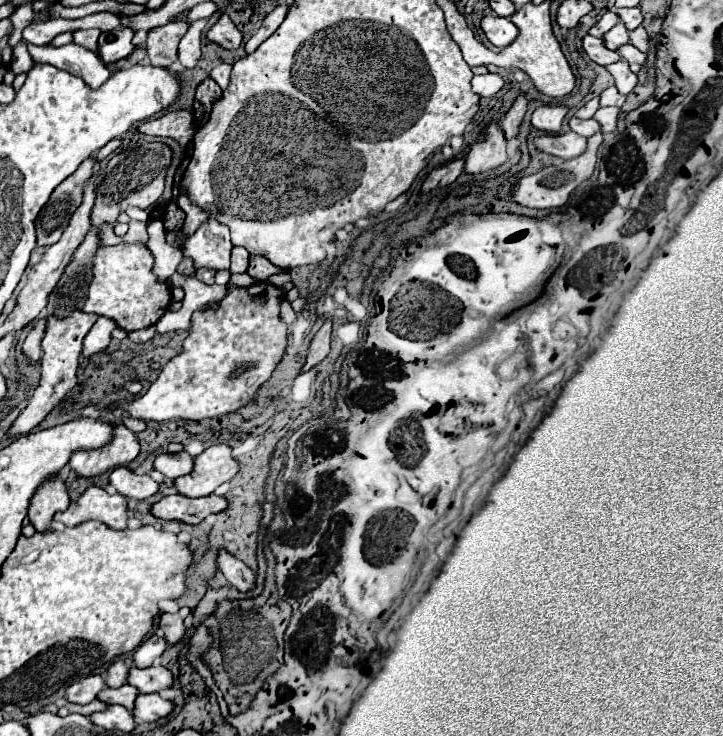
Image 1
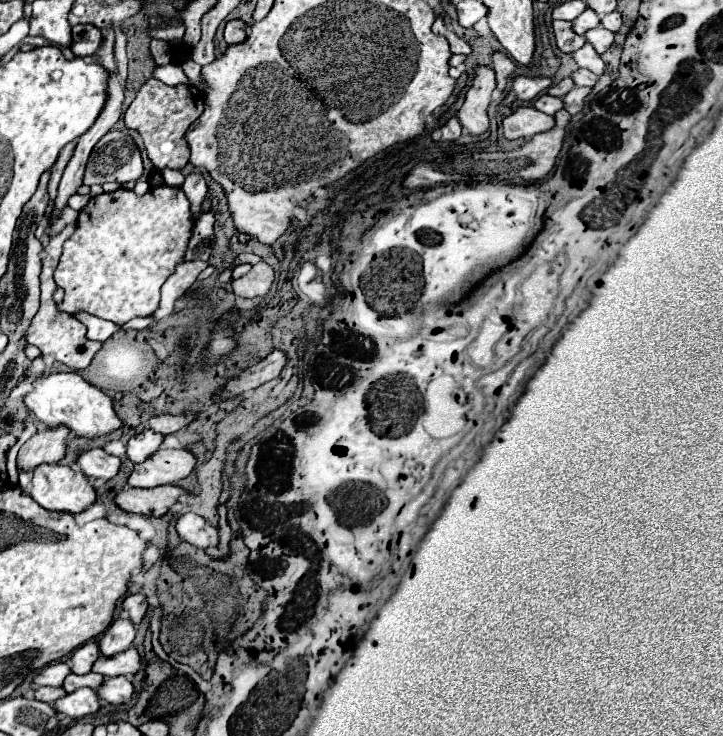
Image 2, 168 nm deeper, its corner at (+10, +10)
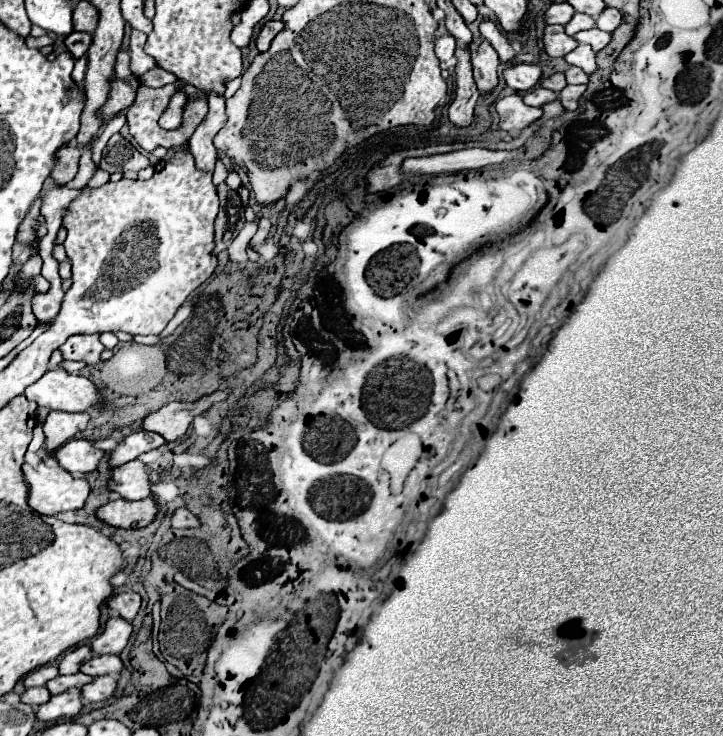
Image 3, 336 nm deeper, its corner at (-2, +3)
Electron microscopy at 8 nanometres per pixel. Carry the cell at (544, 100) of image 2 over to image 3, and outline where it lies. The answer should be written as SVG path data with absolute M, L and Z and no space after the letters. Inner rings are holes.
M536 87L532 91L528 91L524 95L524 101L530 105L530 107L544 107L546 103L552 103L556 101L556 93L550 91L550 89L544 89L544 87Z

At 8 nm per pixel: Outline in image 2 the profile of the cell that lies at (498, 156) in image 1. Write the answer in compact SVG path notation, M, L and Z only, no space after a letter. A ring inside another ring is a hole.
M476 66L474 80L466 92L462 108L458 110L460 124L468 134L482 134L488 130L490 120L486 108L490 104L490 96L494 88L496 88L494 70L490 66Z

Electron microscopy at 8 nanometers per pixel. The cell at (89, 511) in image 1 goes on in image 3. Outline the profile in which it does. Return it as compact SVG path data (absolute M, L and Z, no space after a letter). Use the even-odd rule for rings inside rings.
M24 463L22 471L26 483L30 485L28 503L40 515L58 515L82 509L90 495L86 479L76 479L58 465L40 463L38 467L32 467Z

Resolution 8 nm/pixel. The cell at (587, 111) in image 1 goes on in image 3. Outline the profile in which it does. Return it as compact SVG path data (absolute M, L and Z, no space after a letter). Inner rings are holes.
M556 73L556 75L548 77L548 79L542 79L542 83L540 83L540 85L542 85L542 87L548 87L550 91L560 93L568 83L566 83L566 77L564 77L562 73Z

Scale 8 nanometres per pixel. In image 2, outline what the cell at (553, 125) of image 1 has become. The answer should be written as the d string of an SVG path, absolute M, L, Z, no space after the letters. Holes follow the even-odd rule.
M512 76L512 90L522 102L532 102L552 86L546 76Z

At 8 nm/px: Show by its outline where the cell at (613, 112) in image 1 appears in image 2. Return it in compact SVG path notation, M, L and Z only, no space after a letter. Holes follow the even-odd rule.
M574 86L570 92L566 92L566 94L562 96L564 108L566 108L570 114L578 114L578 112L582 110L584 98L586 98L588 94L590 94L590 88L586 88L586 86L582 86L582 88Z

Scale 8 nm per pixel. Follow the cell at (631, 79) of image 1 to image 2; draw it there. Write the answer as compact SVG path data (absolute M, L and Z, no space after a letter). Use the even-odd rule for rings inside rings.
M584 44L582 48L578 48L576 52L570 54L574 58L574 62L580 66L580 68L588 68L590 72L594 74L602 74L606 70L600 54L596 54L596 50L592 50L592 46Z

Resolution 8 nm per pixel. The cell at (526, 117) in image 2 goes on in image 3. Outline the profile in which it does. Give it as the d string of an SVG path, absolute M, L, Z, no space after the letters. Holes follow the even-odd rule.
M520 95L504 97L496 103L496 111L500 117L500 129L508 133L520 133L542 117L542 109L528 107Z

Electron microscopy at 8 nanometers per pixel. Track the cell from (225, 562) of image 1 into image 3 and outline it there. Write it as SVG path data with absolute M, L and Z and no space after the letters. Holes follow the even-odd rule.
M180 507L174 515L172 515L172 527L176 527L176 529L196 529L196 527L200 527L202 523L200 523L200 519L196 517L196 515L192 515L188 509L184 509L184 507Z

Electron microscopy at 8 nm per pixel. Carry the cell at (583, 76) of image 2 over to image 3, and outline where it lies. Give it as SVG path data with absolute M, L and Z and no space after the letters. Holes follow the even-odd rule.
M570 67L566 71L566 81L572 83L572 85L588 85L588 75L582 71L582 69L576 69L576 67Z

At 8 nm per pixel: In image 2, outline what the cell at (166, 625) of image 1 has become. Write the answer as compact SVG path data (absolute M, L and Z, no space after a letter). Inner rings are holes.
M126 594L122 598L122 608L128 612L128 616L134 624L140 624L148 612L148 604L146 604L144 594Z

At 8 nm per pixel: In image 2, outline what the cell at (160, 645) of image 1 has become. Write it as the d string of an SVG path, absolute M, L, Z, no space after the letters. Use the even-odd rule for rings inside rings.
M114 618L112 624L106 628L104 634L98 636L98 648L102 656L110 656L110 654L118 654L120 650L128 650L132 648L132 640L134 640L134 624L130 620L124 618Z

